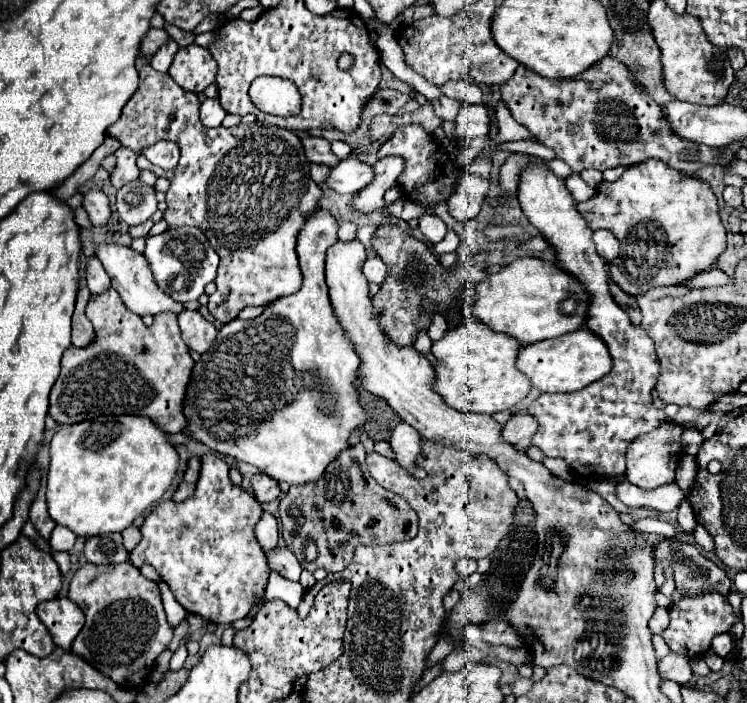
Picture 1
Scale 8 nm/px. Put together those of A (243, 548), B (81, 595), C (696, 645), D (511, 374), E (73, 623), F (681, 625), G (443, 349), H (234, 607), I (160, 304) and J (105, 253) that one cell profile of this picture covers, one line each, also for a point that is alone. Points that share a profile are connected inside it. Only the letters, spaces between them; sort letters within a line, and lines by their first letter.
A H
B
C F
D G
E
I J

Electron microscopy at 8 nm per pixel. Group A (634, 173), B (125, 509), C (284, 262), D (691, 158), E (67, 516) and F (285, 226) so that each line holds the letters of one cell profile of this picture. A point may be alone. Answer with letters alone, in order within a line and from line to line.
A
B E
C F
D

